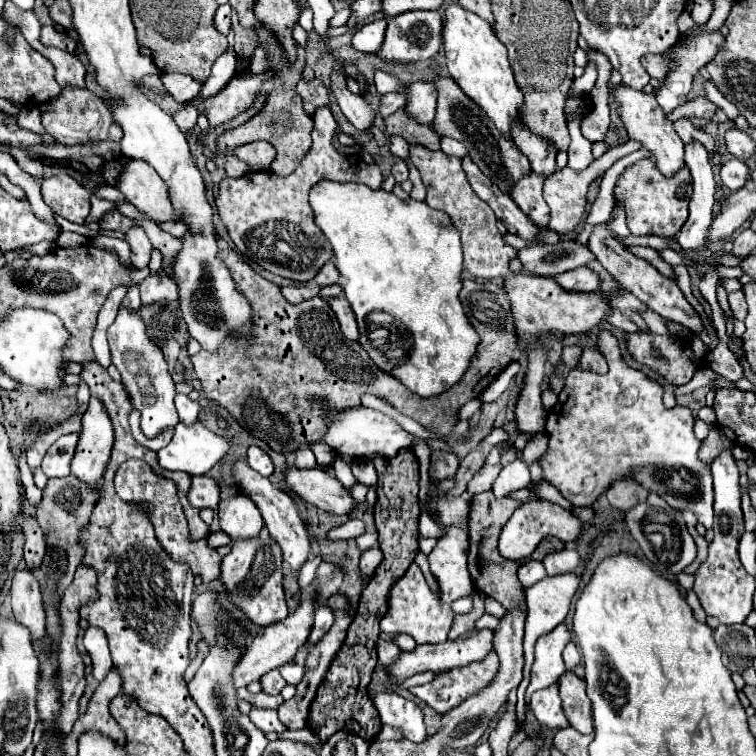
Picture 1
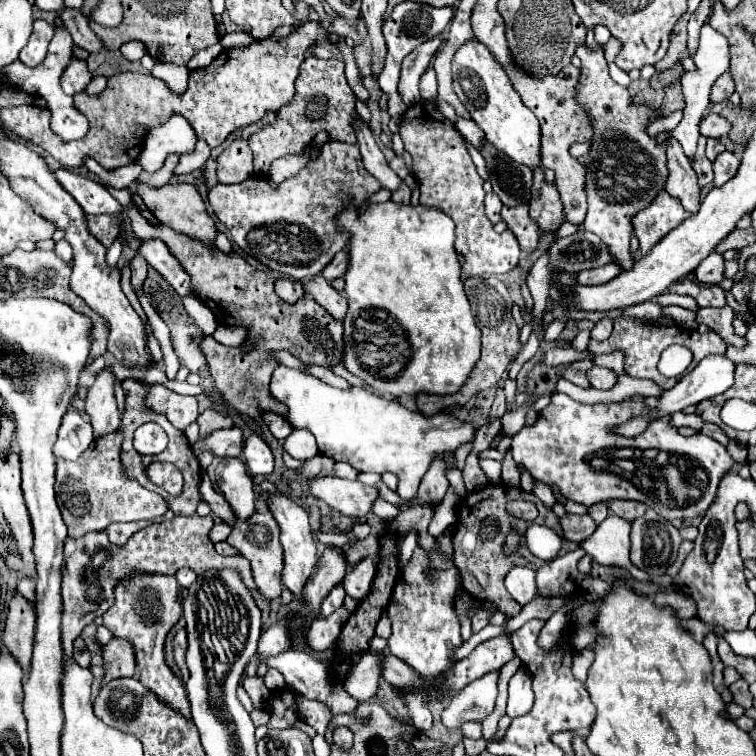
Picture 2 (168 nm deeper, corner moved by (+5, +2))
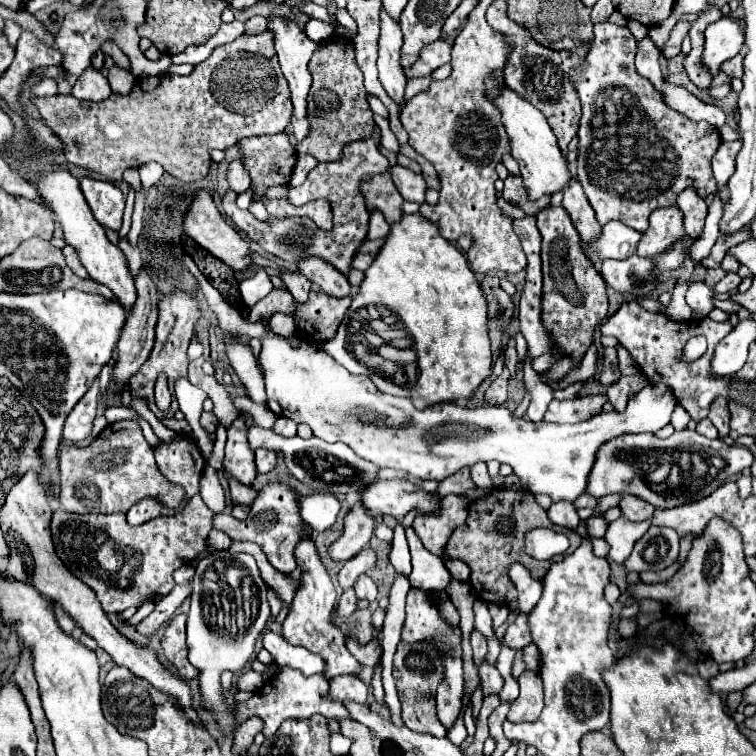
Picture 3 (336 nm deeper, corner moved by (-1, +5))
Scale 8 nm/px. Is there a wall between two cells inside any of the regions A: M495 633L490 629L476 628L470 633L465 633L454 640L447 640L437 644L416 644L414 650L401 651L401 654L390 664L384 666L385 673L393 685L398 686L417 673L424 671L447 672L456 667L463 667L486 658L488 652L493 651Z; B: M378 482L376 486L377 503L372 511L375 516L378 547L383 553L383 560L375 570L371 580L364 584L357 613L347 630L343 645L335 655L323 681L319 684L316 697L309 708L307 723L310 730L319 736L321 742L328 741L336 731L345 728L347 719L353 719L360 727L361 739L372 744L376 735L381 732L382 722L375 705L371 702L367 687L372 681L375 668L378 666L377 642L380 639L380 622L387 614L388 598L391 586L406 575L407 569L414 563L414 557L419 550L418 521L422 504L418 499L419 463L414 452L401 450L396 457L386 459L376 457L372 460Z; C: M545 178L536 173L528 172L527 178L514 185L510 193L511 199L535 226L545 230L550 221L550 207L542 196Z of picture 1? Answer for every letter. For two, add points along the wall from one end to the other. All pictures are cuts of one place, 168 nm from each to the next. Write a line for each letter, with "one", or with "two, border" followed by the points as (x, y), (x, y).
A: one
B: one
C: one

